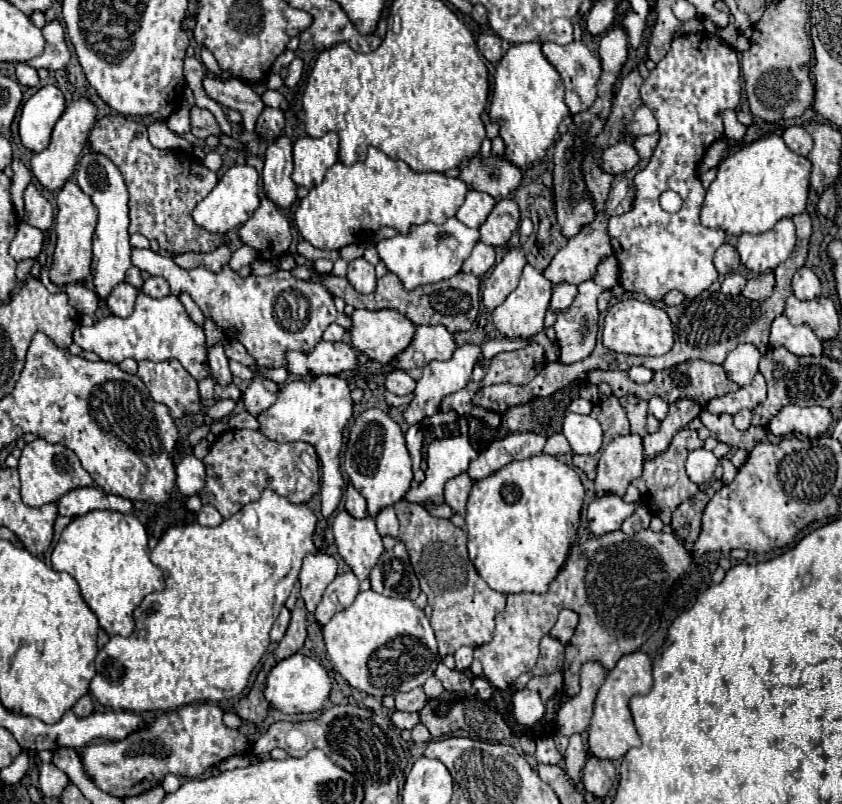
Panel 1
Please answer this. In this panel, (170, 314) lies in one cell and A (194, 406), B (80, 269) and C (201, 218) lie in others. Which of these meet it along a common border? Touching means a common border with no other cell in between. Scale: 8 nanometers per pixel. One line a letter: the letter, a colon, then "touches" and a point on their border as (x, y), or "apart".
A: touches (170, 359)
B: apart
C: apart

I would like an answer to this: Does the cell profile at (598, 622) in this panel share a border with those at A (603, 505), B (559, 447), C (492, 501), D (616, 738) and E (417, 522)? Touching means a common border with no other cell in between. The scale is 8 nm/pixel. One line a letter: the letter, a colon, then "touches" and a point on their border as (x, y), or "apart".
A: touches (605, 533)
B: apart
C: touches (551, 580)
D: touches (621, 657)
E: touches (494, 625)

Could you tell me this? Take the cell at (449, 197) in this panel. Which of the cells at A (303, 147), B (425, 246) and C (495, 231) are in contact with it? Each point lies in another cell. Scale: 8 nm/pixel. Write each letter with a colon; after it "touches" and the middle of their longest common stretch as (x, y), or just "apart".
A: touches (324, 175)
B: touches (423, 223)
C: apart

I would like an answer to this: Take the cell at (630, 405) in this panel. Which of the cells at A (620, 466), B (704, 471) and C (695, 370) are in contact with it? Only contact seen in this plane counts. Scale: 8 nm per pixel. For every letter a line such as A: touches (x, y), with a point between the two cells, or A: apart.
A: touches (638, 434)
B: apart
C: touches (634, 395)

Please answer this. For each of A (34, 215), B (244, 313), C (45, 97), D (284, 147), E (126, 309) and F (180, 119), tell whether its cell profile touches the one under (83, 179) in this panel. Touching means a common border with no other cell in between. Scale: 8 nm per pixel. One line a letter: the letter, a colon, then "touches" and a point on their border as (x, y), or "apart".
A: apart
B: touches (130, 257)
C: apart
D: apart
E: touches (113, 290)
F: apart

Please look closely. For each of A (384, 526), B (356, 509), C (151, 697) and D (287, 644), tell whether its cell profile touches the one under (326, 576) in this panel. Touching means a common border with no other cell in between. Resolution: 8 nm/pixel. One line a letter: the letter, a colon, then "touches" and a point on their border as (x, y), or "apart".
A: apart
B: apart
C: touches (302, 562)
D: touches (305, 606)

